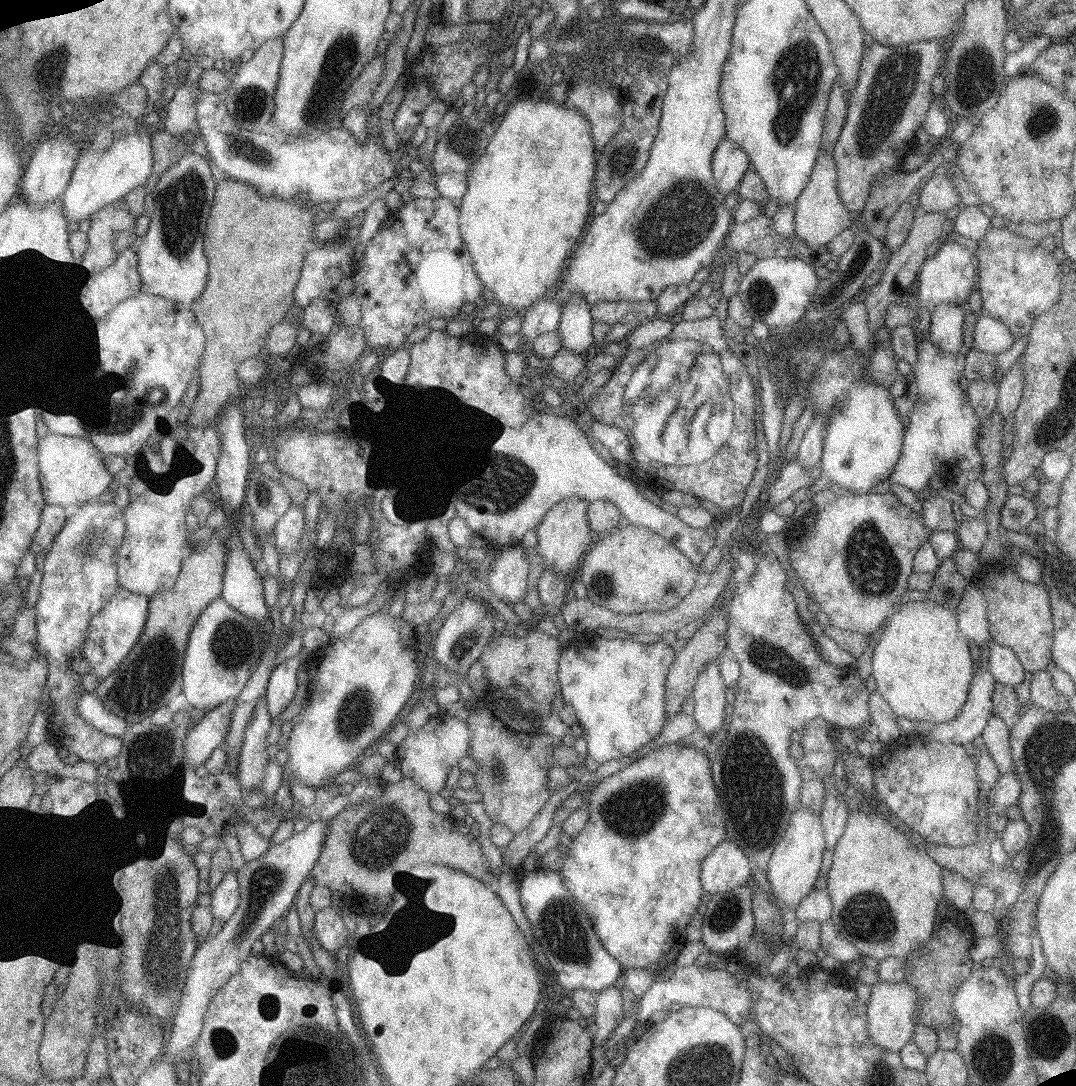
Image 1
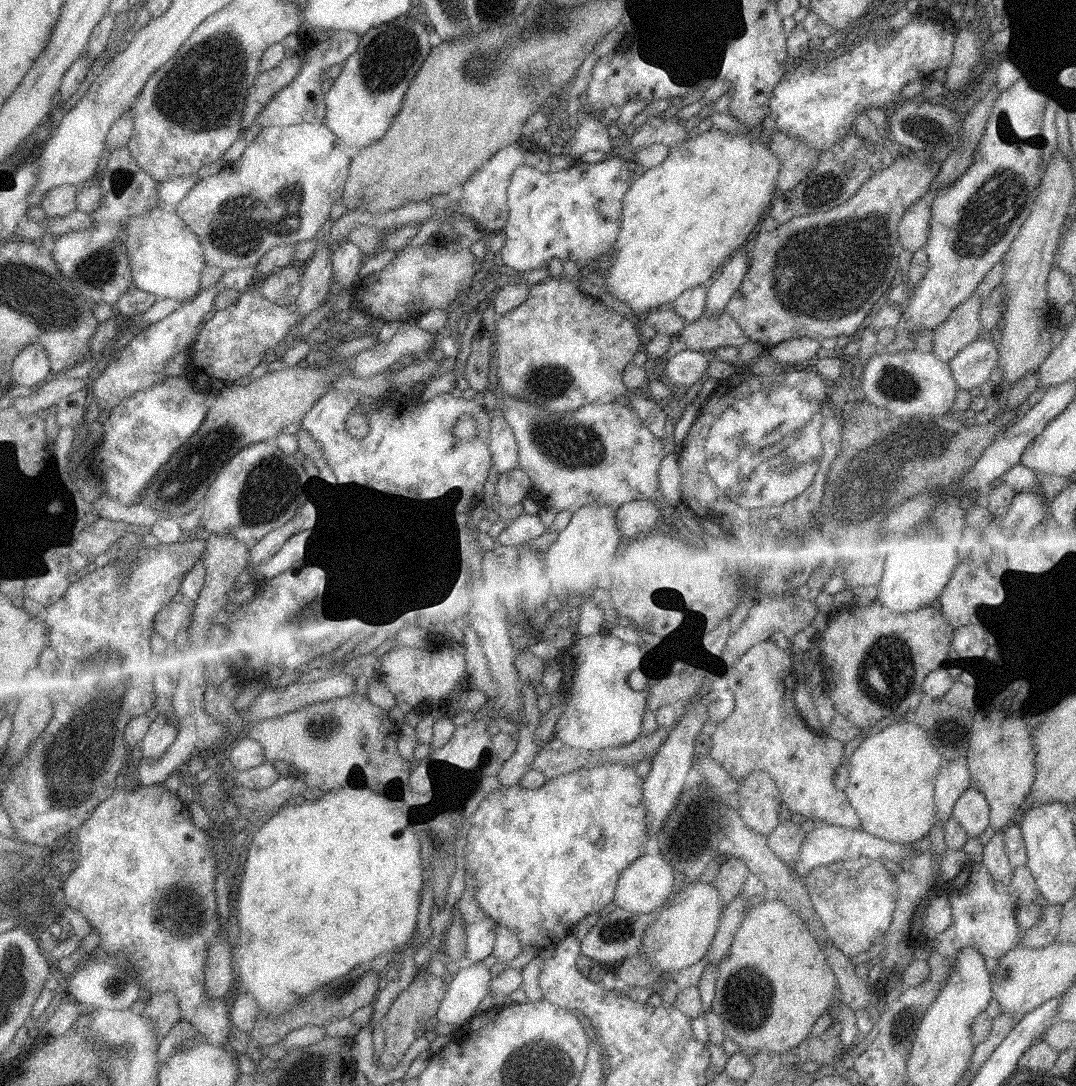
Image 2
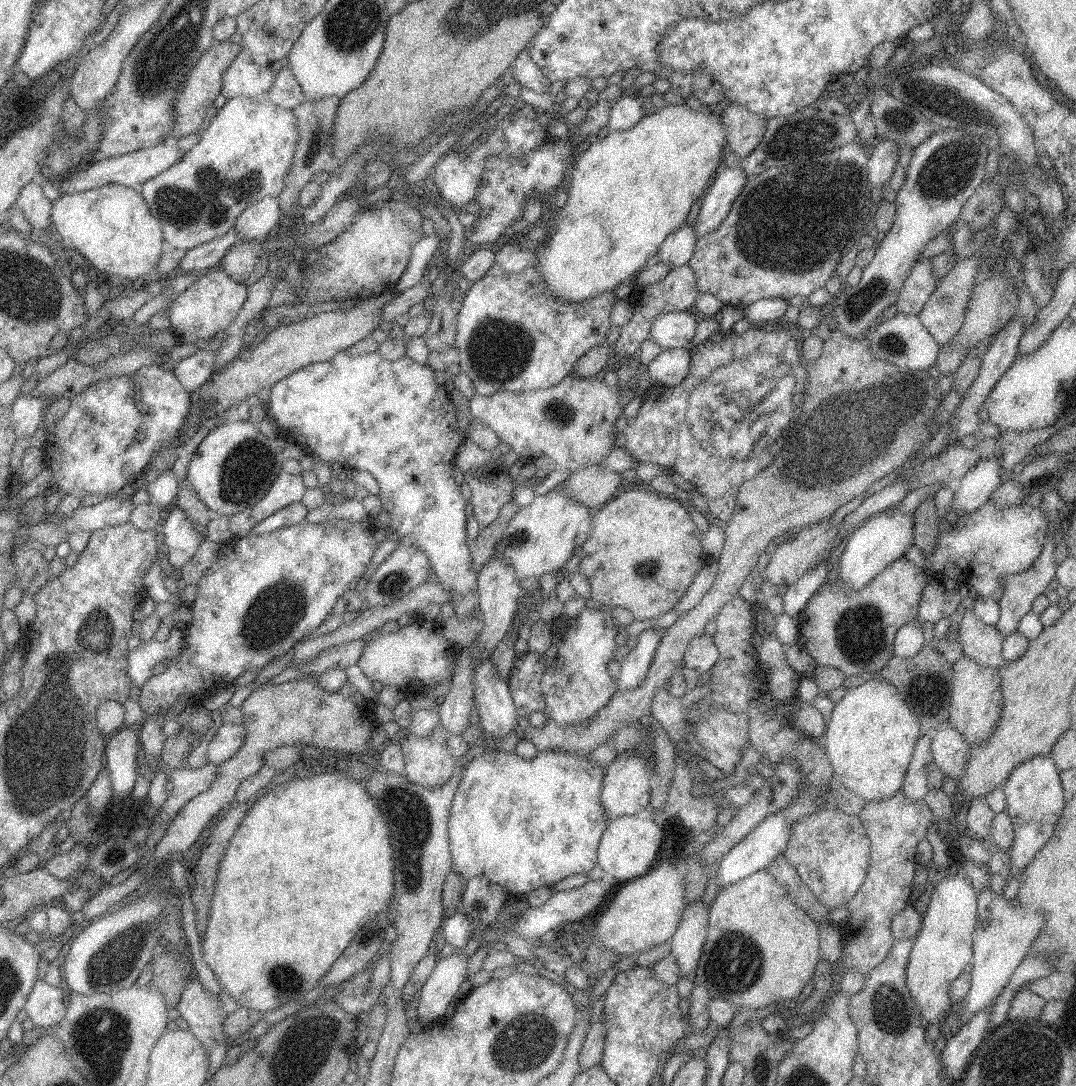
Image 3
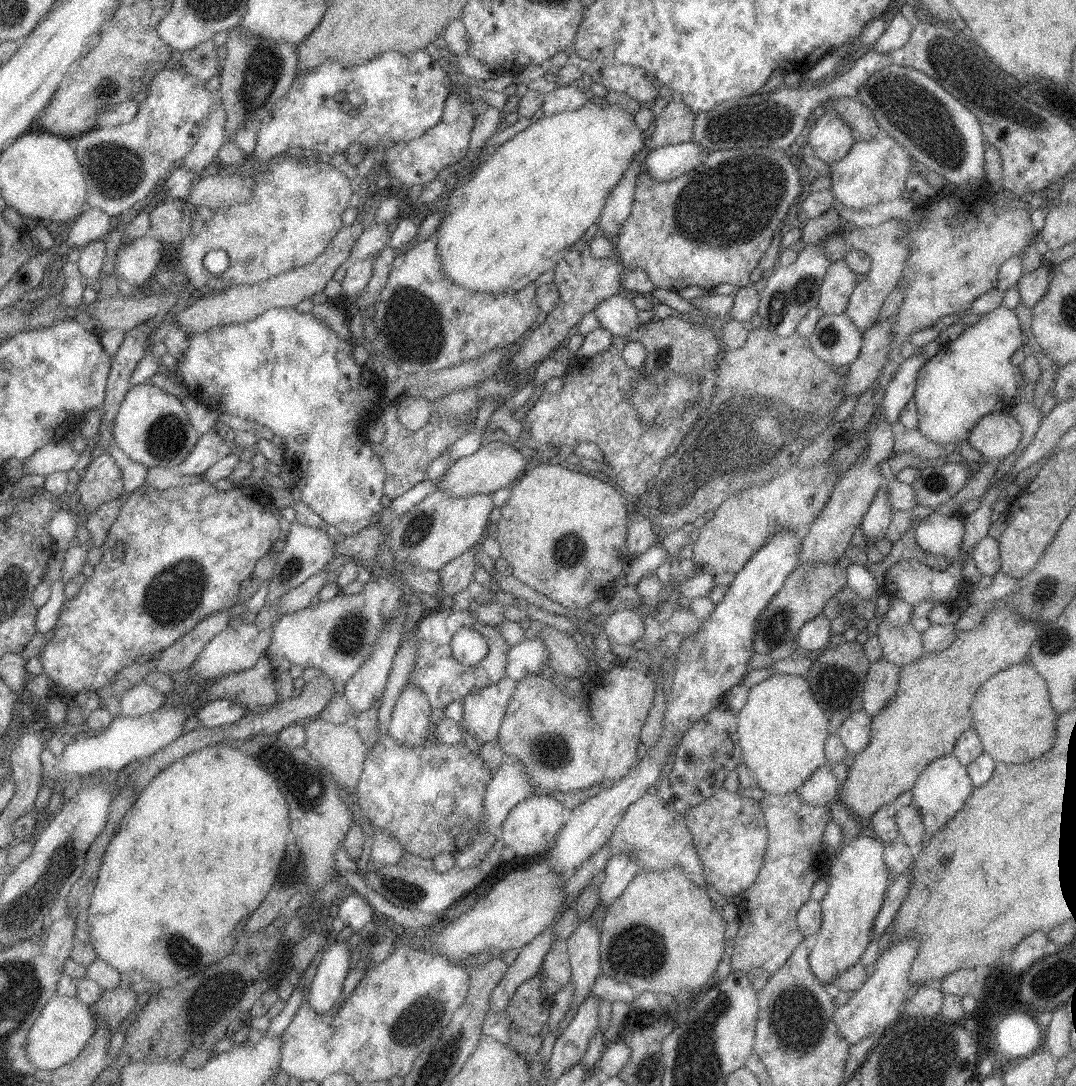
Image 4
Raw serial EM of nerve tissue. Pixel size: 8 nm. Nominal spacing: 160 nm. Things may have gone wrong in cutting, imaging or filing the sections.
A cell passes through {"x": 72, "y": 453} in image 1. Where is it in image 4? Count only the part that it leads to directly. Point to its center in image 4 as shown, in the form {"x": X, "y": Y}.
{"x": 41, "y": 175}

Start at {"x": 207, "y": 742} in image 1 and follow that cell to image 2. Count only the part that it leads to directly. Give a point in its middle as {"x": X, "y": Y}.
{"x": 103, "y": 630}

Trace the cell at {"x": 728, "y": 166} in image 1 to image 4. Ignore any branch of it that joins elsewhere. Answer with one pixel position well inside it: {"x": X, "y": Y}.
{"x": 832, "y": 138}

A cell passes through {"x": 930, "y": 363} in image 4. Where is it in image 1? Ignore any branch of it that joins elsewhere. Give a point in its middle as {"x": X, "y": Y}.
{"x": 951, "y": 276}

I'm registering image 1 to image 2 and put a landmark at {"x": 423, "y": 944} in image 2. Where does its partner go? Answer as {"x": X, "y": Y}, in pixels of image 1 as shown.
{"x": 547, "y": 1006}

